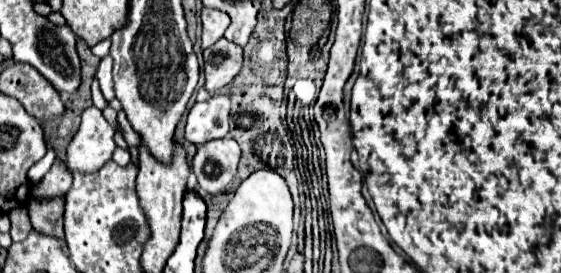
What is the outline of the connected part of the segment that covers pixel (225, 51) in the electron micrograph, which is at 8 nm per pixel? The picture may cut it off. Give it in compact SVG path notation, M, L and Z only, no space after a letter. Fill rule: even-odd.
M220 38L214 46L204 50L204 88L214 94L228 86L242 68L242 48L226 38Z

